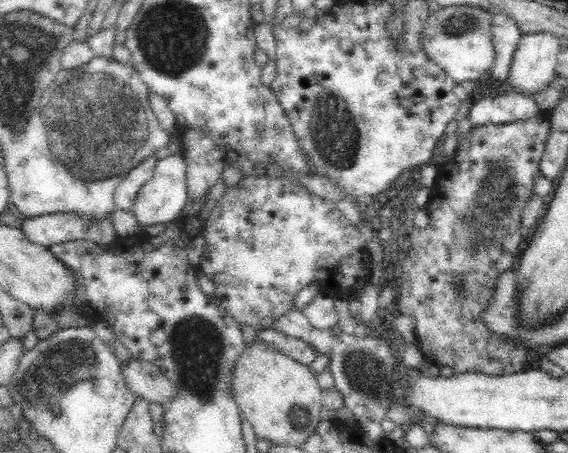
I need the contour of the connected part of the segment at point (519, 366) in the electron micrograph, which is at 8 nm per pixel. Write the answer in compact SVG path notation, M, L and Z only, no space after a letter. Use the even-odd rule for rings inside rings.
M548 113L533 120L513 122L503 126L487 124L473 127L471 138L466 138L451 160L441 164L436 174L435 200L427 206L429 222L425 228L414 226L410 232L411 250L403 254L401 266L394 269L402 274L399 298L395 300L395 314L413 318L418 348L424 358L439 366L449 366L453 372L481 373L487 375L513 374L523 370L527 345L503 338L484 328L479 313L490 295L497 275L513 268L524 246L519 229L521 209L533 192L533 173L539 169L540 158L550 127Z

